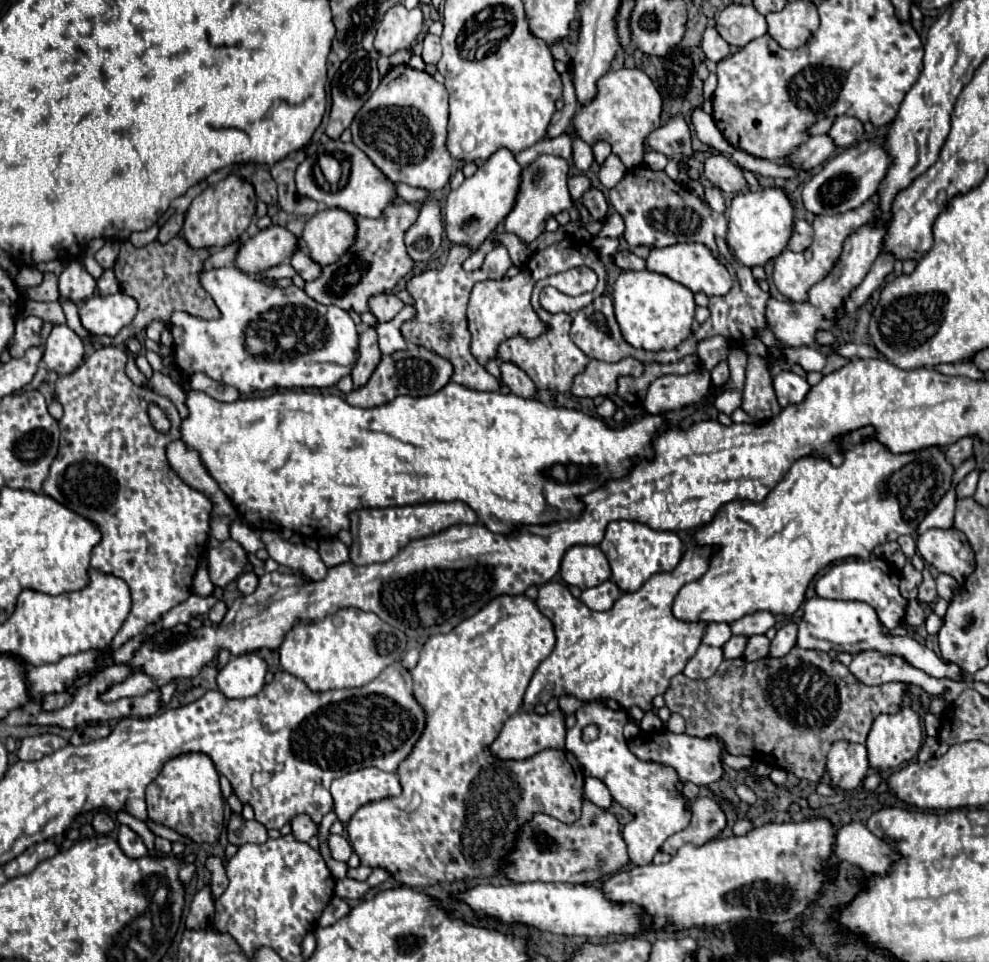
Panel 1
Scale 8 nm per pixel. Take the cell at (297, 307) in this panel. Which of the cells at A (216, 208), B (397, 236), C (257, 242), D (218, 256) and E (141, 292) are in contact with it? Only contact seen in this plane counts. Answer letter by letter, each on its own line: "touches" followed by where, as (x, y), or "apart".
A: apart
B: touches (323, 304)
C: touches (244, 272)
D: touches (217, 268)
E: touches (197, 316)

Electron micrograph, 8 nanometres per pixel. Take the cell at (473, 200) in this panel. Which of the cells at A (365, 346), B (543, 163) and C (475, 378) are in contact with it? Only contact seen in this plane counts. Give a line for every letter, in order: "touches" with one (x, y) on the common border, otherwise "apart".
A: apart
B: touches (515, 195)
C: touches (463, 246)

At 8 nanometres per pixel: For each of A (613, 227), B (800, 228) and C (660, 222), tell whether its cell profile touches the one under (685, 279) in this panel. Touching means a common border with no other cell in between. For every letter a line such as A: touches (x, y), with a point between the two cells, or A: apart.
A: apart
B: apart
C: touches (678, 243)

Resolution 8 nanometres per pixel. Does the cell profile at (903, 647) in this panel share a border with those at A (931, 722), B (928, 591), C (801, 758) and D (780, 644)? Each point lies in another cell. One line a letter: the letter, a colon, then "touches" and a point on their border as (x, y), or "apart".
A: apart
B: apart
C: touches (816, 649)
D: touches (797, 633)

